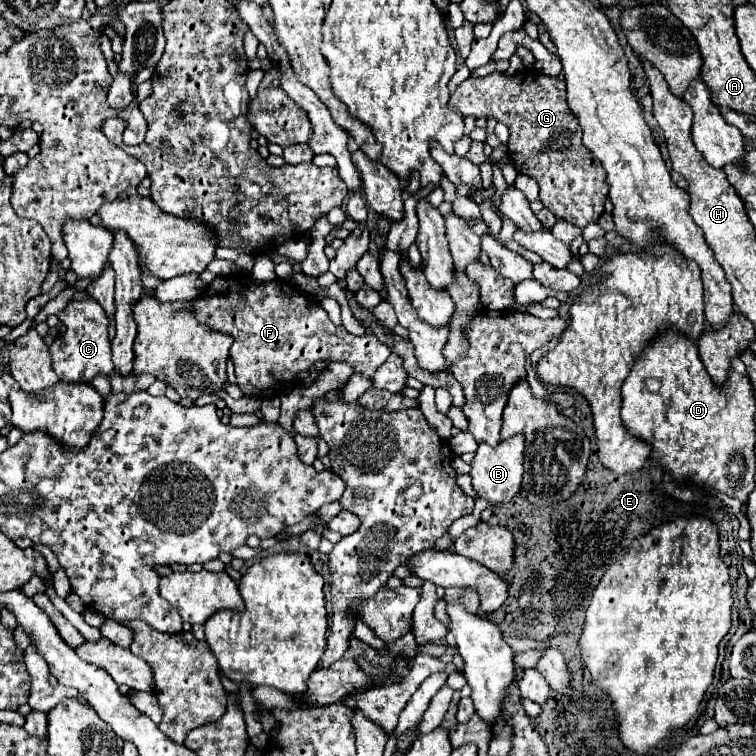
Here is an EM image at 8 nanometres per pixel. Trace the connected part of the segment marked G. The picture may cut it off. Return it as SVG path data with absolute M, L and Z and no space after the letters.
M524 70L514 76L500 72L470 76L450 96L448 106L462 116L492 116L510 128L508 156L518 174L538 182L540 200L554 216L578 228L598 222L608 200L606 174L582 144L582 128L566 104L564 80L546 76L540 70Z

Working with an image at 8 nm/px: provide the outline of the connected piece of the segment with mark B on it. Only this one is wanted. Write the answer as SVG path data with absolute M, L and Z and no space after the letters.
M512 436L510 440L500 442L498 448L490 448L488 444L478 444L476 458L472 460L472 470L470 470L472 488L476 490L478 498L488 500L490 506L504 506L512 502L512 498L520 492L520 480L524 474L522 452L524 452L522 436Z

